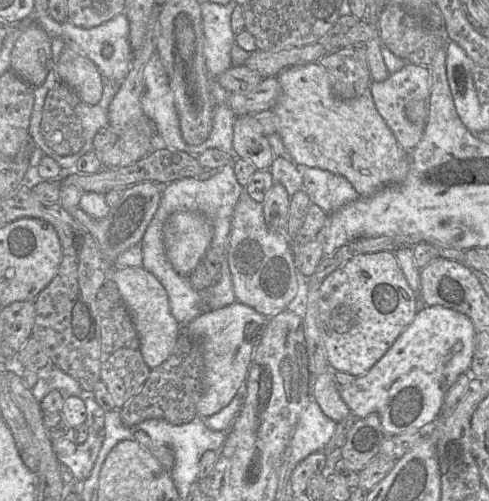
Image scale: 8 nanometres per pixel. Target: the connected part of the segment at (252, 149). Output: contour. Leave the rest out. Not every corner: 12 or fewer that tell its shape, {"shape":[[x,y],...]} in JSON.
{"shape":[[247,116],[235,118],[233,152],[256,170],[275,158]]}

